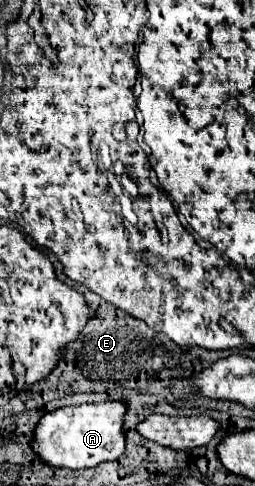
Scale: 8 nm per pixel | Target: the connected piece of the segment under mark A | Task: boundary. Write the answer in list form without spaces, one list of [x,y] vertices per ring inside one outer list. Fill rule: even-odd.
[[[119,401],[105,403],[85,403],[75,407],[61,407],[51,413],[45,413],[37,427],[33,429],[31,449],[33,453],[51,467],[67,467],[67,469],[83,469],[95,467],[103,461],[115,461],[125,449],[123,435],[123,419],[125,405]]]

